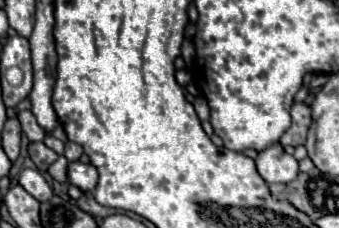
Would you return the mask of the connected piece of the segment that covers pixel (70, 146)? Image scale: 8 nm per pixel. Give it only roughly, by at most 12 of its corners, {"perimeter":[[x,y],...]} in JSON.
{"perimeter":[[62,133],[58,135],[66,143],[64,157],[68,161],[78,161],[82,147],[68,141]]}

